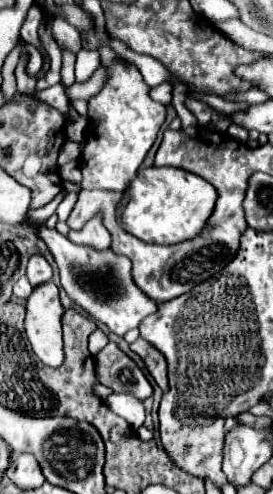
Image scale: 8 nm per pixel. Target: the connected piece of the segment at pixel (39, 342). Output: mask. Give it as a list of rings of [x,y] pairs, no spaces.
[[[54,282],[40,284],[26,300],[26,336],[32,350],[44,364],[62,362],[62,314],[64,306],[58,298]]]

